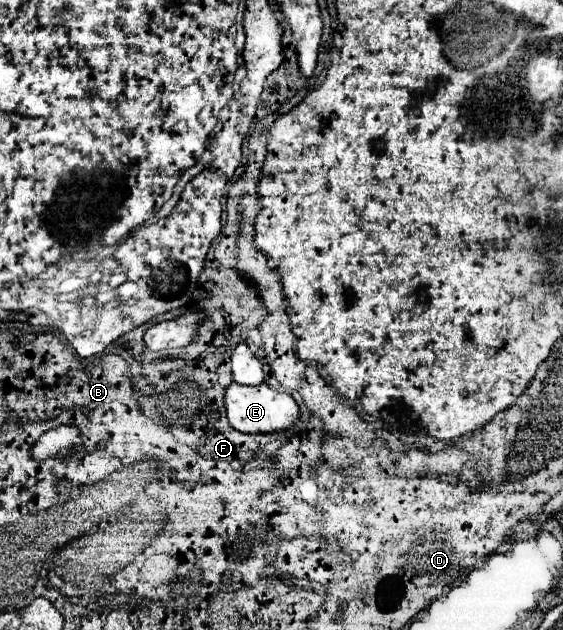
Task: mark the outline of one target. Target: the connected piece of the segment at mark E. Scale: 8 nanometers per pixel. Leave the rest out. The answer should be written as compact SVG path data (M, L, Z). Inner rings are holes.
M231 382L225 390L225 408L229 416L229 424L245 434L273 434L281 432L293 426L293 422L299 418L299 408L291 394L277 392L269 388L265 382L257 386L243 386L237 382Z

